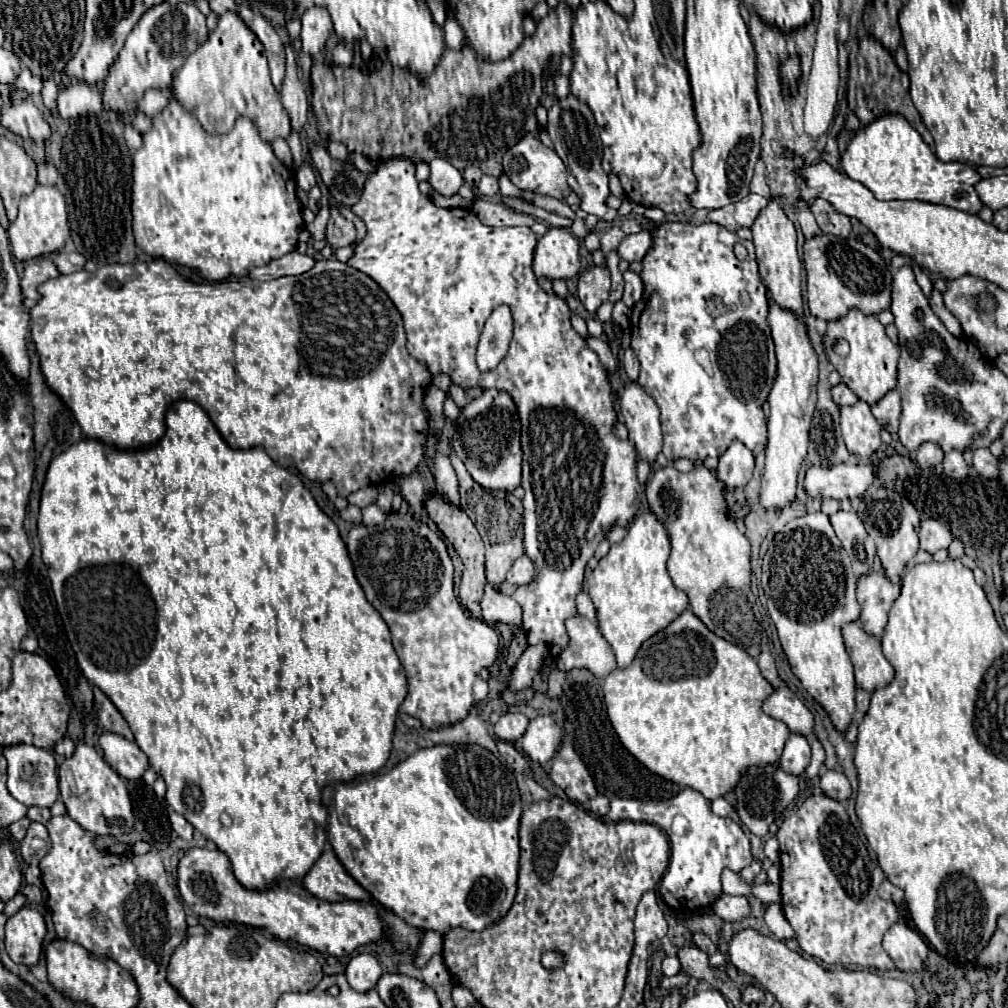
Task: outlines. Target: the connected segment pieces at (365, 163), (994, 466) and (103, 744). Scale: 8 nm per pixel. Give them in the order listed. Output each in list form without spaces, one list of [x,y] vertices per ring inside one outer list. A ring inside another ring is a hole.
[[[350,152],[350,162],[352,162],[360,172],[366,172],[366,174],[372,174],[372,172],[374,172],[374,166],[370,164],[370,160],[364,158],[364,156],[358,154],[358,152]]]
[[[978,448],[974,451],[973,467],[983,478],[1000,478],[999,460],[988,448]]]
[[[104,732],[100,738],[100,748],[106,762],[126,780],[140,780],[148,768],[148,756],[140,750],[136,742],[130,742],[114,732]]]

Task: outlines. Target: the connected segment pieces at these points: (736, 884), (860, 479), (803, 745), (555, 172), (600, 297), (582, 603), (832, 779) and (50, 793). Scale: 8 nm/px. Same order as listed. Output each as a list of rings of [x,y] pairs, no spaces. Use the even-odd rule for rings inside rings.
[[[724,870],[722,872],[722,892],[732,894],[732,896],[746,896],[746,894],[750,894],[750,884],[746,884],[732,870]]]
[[[836,464],[832,468],[810,466],[804,476],[804,490],[816,502],[824,498],[852,500],[876,482],[876,468],[870,464]]]
[[[792,734],[786,742],[782,758],[780,758],[782,770],[786,770],[786,774],[800,776],[800,774],[804,774],[808,764],[810,764],[810,744],[808,744],[808,740],[804,736]]]
[[[526,134],[518,144],[514,144],[502,160],[504,166],[504,174],[510,178],[512,184],[516,184],[520,190],[528,190],[528,192],[536,192],[540,196],[550,196],[550,198],[558,198],[560,202],[566,202],[568,194],[572,192],[568,182],[566,182],[566,166],[564,162],[558,158],[558,154],[544,146],[534,134]]]
[[[590,266],[580,272],[578,296],[588,312],[596,312],[598,306],[608,298],[610,272],[604,266]]]
[[[582,590],[576,598],[576,604],[578,604],[578,614],[582,614],[584,618],[590,618],[590,622],[596,624],[596,610],[594,610],[594,604],[590,600],[590,596],[586,594],[586,590]]]
[[[828,770],[826,774],[820,776],[820,788],[824,790],[824,794],[828,794],[834,800],[846,800],[852,794],[852,786],[848,778],[836,770]]]
[[[16,744],[10,748],[4,748],[4,756],[8,760],[8,790],[10,794],[26,804],[26,806],[46,806],[50,808],[58,796],[58,774],[56,774],[56,760],[54,754],[38,748],[38,746],[28,746],[28,744]]]

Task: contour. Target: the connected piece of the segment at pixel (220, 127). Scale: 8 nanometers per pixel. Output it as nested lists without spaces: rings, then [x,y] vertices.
[[[236,12],[220,16],[216,30],[210,32],[208,40],[192,52],[178,74],[174,74],[170,88],[174,100],[182,102],[184,110],[190,110],[208,134],[230,132],[238,116],[248,116],[262,134],[262,140],[270,144],[276,138],[288,138],[292,132],[280,94],[270,82],[262,44]]]

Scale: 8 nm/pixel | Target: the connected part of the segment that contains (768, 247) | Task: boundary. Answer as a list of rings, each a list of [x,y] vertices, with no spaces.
[[[774,196],[768,200],[766,208],[758,214],[758,218],[752,224],[754,234],[754,246],[756,246],[756,258],[760,266],[762,280],[768,288],[768,294],[786,310],[792,310],[798,318],[802,318],[802,294],[800,294],[800,274],[802,264],[796,250],[796,228],[794,222],[786,216],[782,208],[782,196]]]

